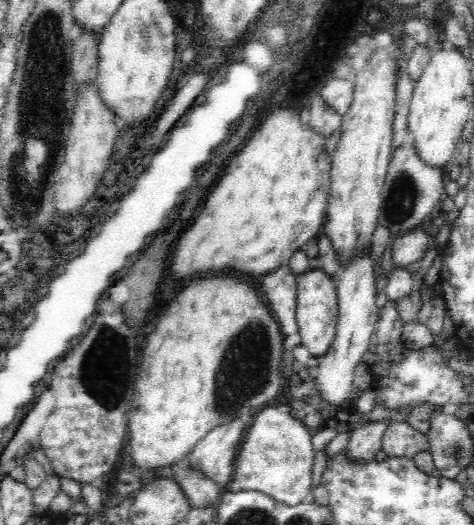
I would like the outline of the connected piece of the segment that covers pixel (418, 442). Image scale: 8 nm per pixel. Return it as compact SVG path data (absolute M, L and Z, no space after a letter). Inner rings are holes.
M404 421L390 422L381 435L381 450L387 458L409 458L429 452L428 436Z

